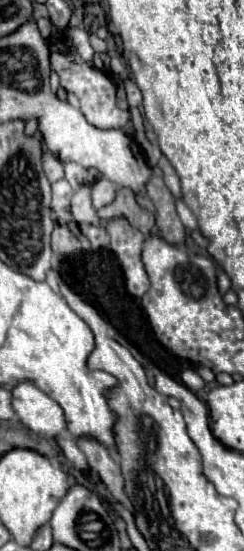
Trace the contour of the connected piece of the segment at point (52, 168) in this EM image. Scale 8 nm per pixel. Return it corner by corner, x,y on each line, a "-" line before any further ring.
51,152
43,154
43,172
49,178
49,182
57,182
59,178
63,178
65,174
65,166
63,162
59,162

